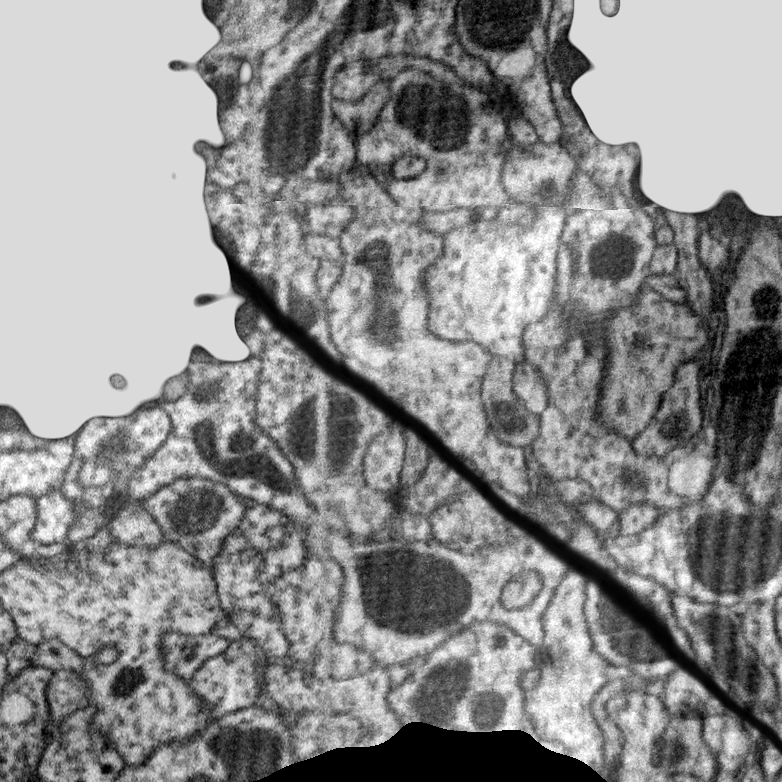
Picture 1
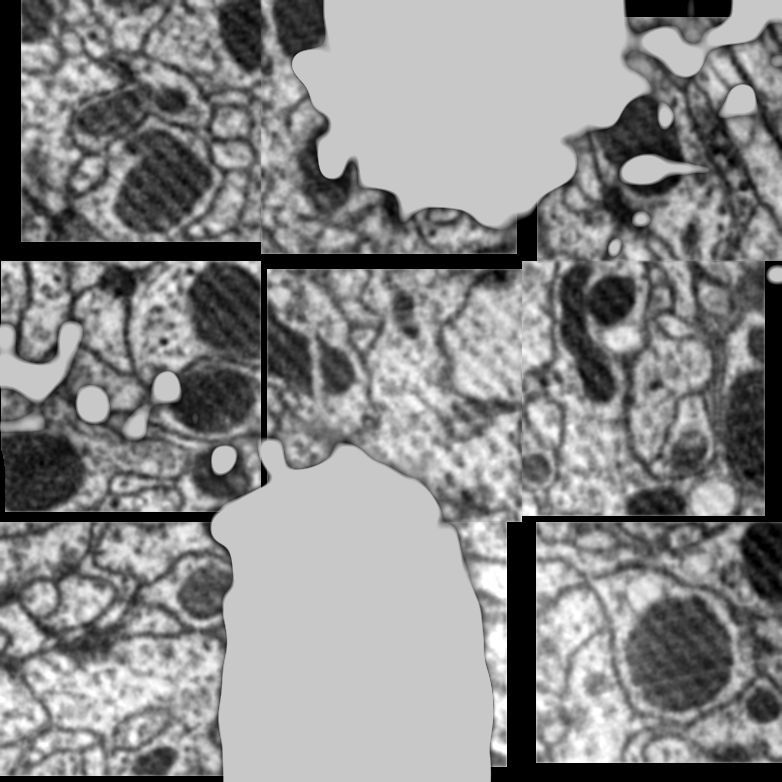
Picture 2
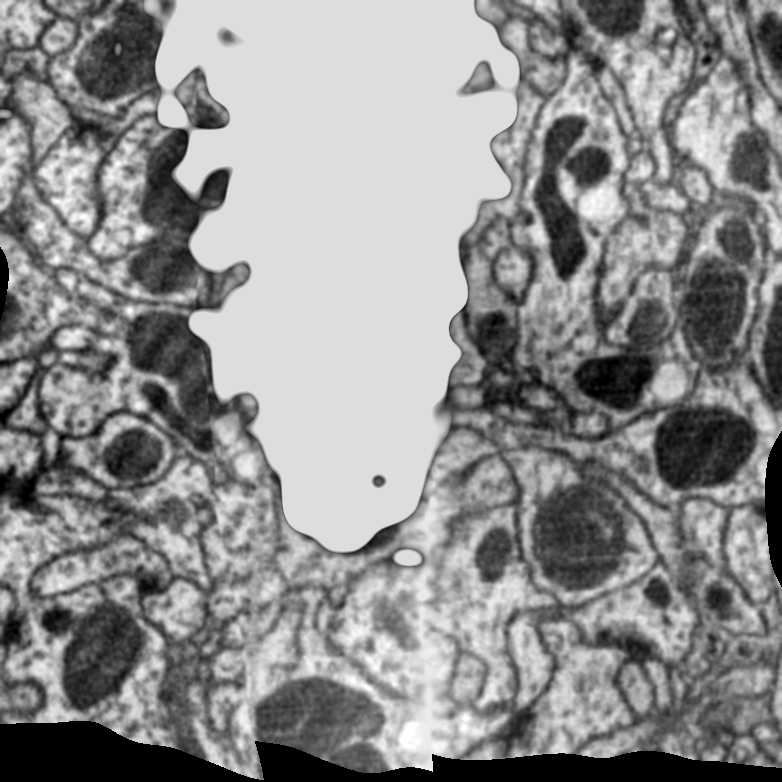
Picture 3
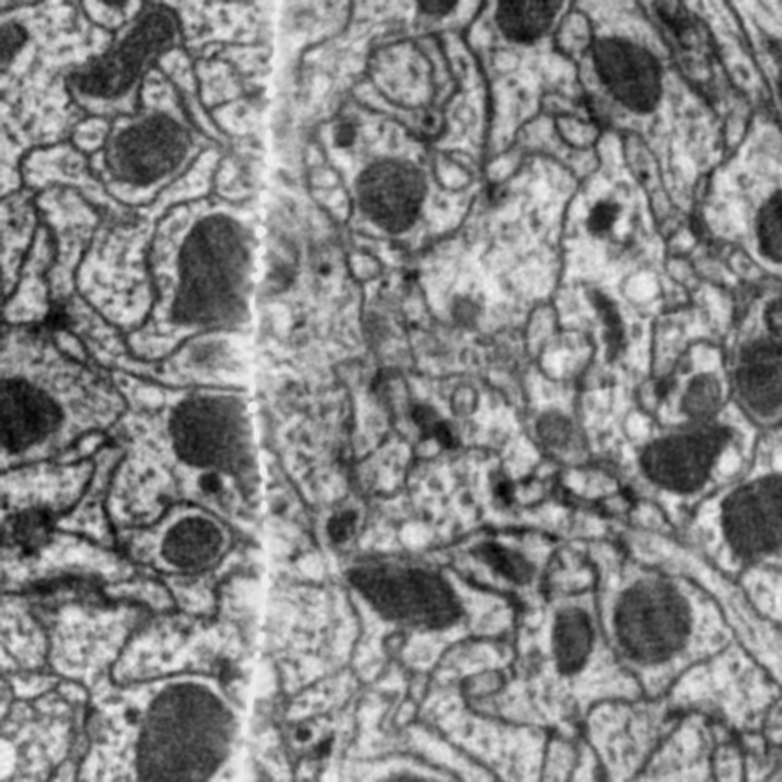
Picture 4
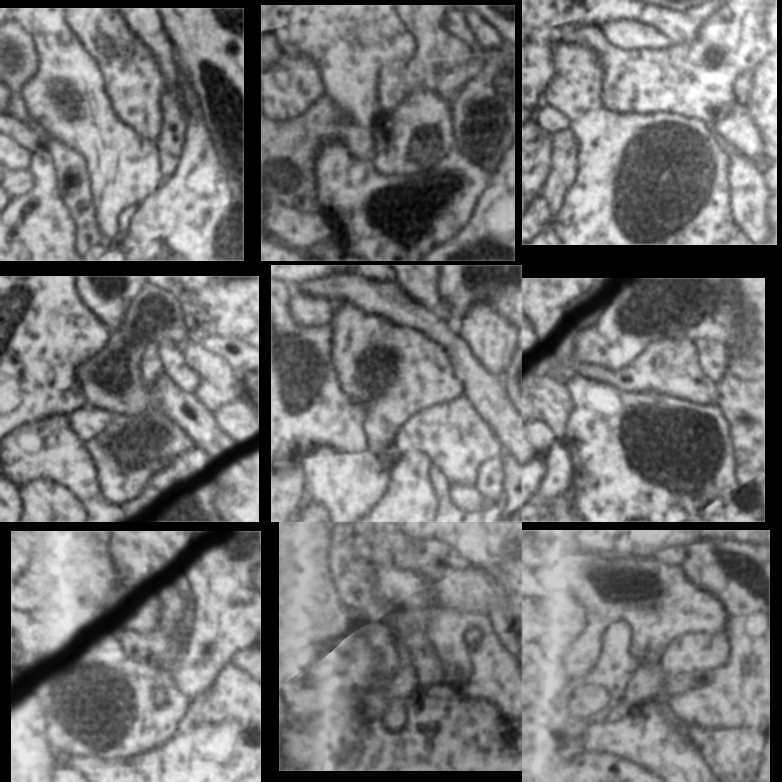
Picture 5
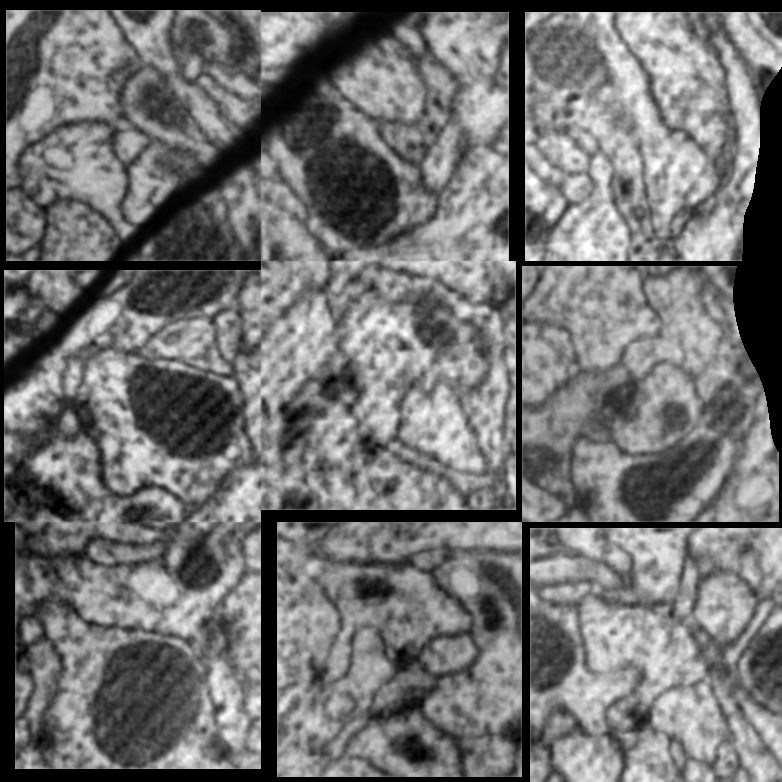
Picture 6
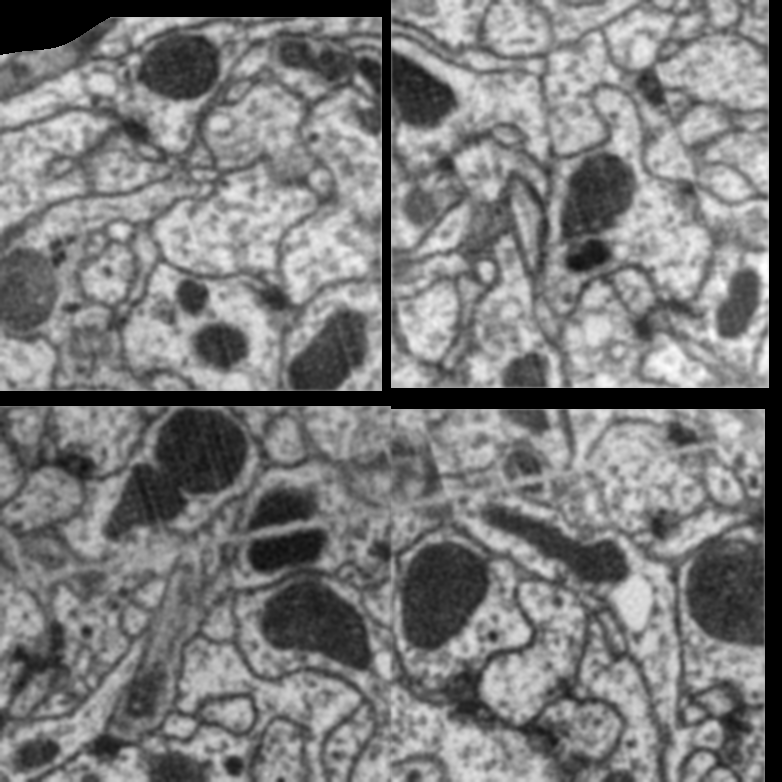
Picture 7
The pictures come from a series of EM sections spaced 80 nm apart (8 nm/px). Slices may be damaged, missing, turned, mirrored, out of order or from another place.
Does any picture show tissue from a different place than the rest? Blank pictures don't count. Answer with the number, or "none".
none

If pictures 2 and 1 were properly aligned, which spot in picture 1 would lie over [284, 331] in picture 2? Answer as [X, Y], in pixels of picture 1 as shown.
[253, 267]

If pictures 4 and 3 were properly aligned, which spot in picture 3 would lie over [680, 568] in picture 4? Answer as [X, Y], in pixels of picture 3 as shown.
[612, 487]

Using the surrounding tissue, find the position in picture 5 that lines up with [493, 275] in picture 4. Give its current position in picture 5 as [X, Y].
[471, 529]

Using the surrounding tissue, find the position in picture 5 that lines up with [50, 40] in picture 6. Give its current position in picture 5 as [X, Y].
[25, 326]

